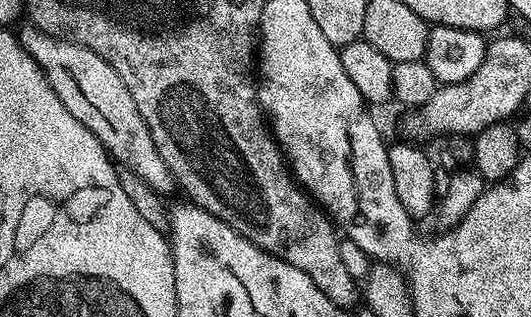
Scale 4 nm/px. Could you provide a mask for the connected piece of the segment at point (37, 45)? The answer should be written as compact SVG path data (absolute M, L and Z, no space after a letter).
M28 28L20 31L20 43L45 72L45 78L51 83L55 95L59 95L63 107L96 135L118 166L125 166L139 175L157 194L168 195L175 189L171 171L167 163L163 163L163 155L159 155L159 147L155 147L155 139L151 139L143 115L139 115L139 107L135 107L135 99L131 99L131 91L127 91L123 79L119 79L115 67L95 55L95 51L74 41L62 41L42 29Z

